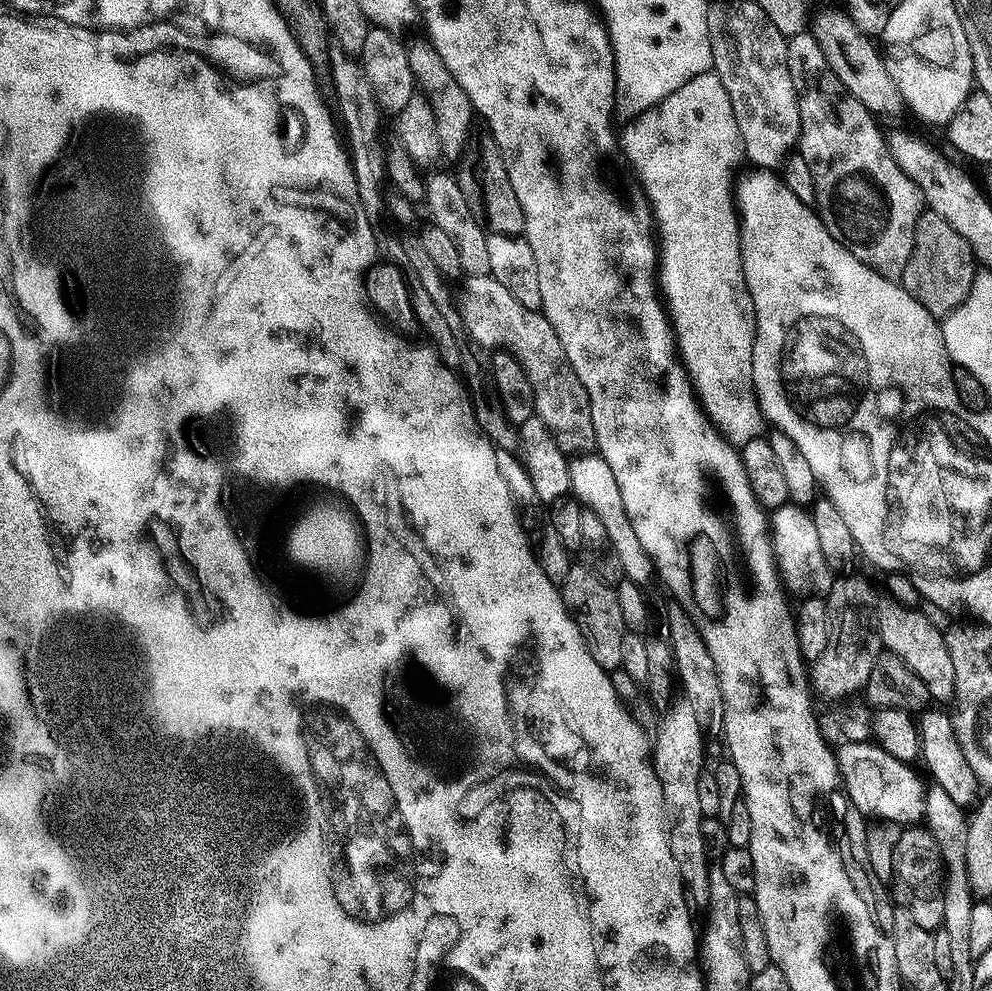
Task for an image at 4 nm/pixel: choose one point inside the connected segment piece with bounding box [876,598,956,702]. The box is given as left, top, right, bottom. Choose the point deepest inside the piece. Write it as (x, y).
(906, 632)

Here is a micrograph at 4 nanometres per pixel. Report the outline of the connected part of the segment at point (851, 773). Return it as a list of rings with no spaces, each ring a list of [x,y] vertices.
[[[850,741],[841,743],[839,747],[835,749],[835,753],[836,765],[840,771],[842,787],[848,794],[848,801],[850,801],[865,818],[872,817],[882,820],[892,820],[901,826],[908,826],[923,817],[926,784],[923,784],[923,782],[916,777],[916,772],[912,769],[913,765],[911,763],[886,754],[886,750],[882,750],[879,744],[875,742],[860,743],[858,741]]]

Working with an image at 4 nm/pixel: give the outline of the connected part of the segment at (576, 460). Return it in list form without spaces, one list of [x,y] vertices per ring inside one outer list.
[[[576,454],[568,465],[570,470],[570,492],[580,501],[587,511],[598,514],[598,522],[606,529],[606,538],[618,562],[622,562],[625,577],[637,582],[644,582],[653,575],[652,557],[642,550],[642,542],[638,542],[638,534],[634,534],[634,526],[630,526],[630,518],[626,518],[626,506],[622,506],[622,490],[618,490],[618,482],[614,478],[614,470],[598,454]]]

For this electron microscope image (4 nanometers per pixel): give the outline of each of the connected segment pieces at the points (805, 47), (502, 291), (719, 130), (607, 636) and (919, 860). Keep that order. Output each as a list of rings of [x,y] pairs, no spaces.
[[[805,30],[787,37],[788,49],[786,58],[790,66],[790,78],[794,82],[794,90],[800,98],[800,139],[798,152],[806,160],[813,179],[814,204],[824,220],[826,230],[854,258],[866,262],[878,274],[887,280],[899,281],[906,270],[906,262],[910,262],[910,254],[914,250],[914,234],[916,223],[920,221],[920,213],[925,211],[924,195],[920,187],[900,168],[898,162],[888,149],[885,133],[880,133],[876,125],[877,117],[869,112],[867,106],[858,102],[854,94],[842,86],[838,74],[830,70],[830,62],[826,62],[826,54],[822,54],[822,46],[813,38],[811,31]]]
[[[490,274],[487,276],[468,276],[465,279],[464,289],[458,296],[458,309],[460,314],[459,323],[468,331],[468,336],[476,344],[491,350],[503,350],[509,352],[513,358],[522,366],[526,378],[530,378],[532,387],[532,406],[535,415],[540,421],[552,431],[553,436],[560,441],[565,449],[592,450],[596,448],[596,435],[594,434],[594,418],[590,418],[590,398],[586,394],[586,386],[574,374],[570,362],[566,358],[566,350],[558,334],[554,334],[554,326],[544,317],[543,311],[527,308],[502,286]]]
[[[714,70],[703,72],[690,82],[678,86],[674,94],[666,94],[654,105],[634,119],[623,125],[624,133],[618,136],[618,144],[622,149],[622,156],[632,163],[636,176],[640,179],[639,187],[642,189],[648,207],[652,212],[654,221],[654,232],[658,237],[658,288],[662,293],[663,303],[666,305],[668,319],[672,326],[672,334],[676,338],[678,355],[683,363],[684,369],[688,371],[688,379],[691,380],[696,399],[700,401],[700,407],[708,415],[709,420],[720,430],[720,435],[732,444],[743,446],[751,440],[759,440],[765,435],[766,421],[764,412],[760,408],[760,402],[756,398],[756,390],[752,386],[752,351],[756,341],[756,315],[754,314],[754,302],[750,298],[750,290],[746,286],[746,278],[742,270],[742,254],[740,253],[740,222],[738,209],[734,203],[734,175],[732,167],[736,159],[741,159],[742,145],[740,143],[740,131],[738,122],[734,118],[734,106],[730,102],[730,94],[726,94],[726,86],[722,86],[722,78]]]
[[[580,562],[573,563],[566,578],[558,585],[560,596],[590,650],[590,658],[606,670],[615,670],[622,665],[622,638],[626,631],[622,622],[622,610],[613,585],[608,584],[591,567],[583,568]]]
[[[908,826],[898,838],[898,846],[894,849],[894,870],[890,881],[890,896],[895,907],[911,913],[911,917],[923,929],[935,933],[944,923],[944,863],[940,857],[938,842],[934,842],[932,833],[924,826]]]

